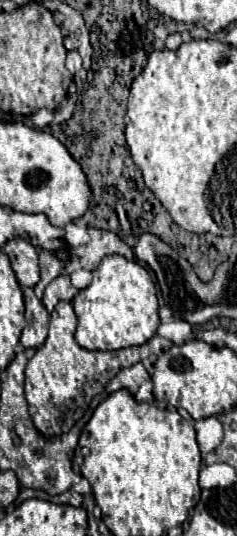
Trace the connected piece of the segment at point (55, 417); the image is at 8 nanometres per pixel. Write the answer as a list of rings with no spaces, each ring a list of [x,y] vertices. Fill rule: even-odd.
[[[59,302],[51,312],[51,326],[45,344],[37,348],[35,356],[29,360],[25,368],[25,398],[29,402],[29,414],[33,426],[45,438],[67,434],[89,410],[91,400],[97,394],[105,392],[105,384],[109,384],[109,380],[117,376],[121,368],[133,366],[149,358],[151,354],[159,354],[163,349],[169,350],[173,346],[171,340],[155,335],[147,344],[141,346],[123,348],[115,352],[99,352],[99,350],[91,352],[75,342],[73,338],[75,326],[77,318],[73,306],[69,302]]]

